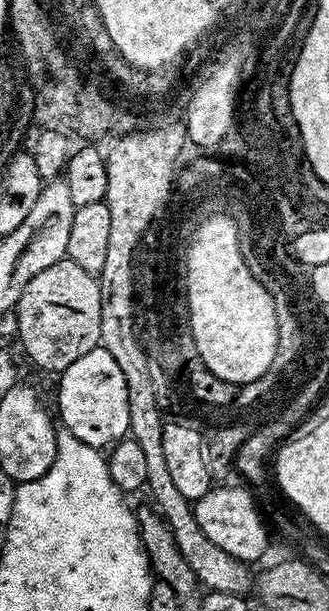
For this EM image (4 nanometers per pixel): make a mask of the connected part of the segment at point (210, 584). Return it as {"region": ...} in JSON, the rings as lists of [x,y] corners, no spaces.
{"region":[[[167,477],[161,480],[161,484],[157,484],[153,494],[154,497],[159,497],[157,509],[169,524],[169,528],[173,532],[173,540],[177,540],[177,548],[181,548],[181,556],[185,556],[185,561],[188,562],[189,568],[193,568],[200,584],[208,591],[250,595],[253,590],[252,567],[241,561],[240,558],[229,556],[224,550],[217,548],[217,544],[213,544],[213,540],[209,540],[209,536],[205,536],[205,532],[201,532],[195,519],[193,503],[185,496],[181,496],[181,492],[177,492],[177,488],[171,486]]]}

